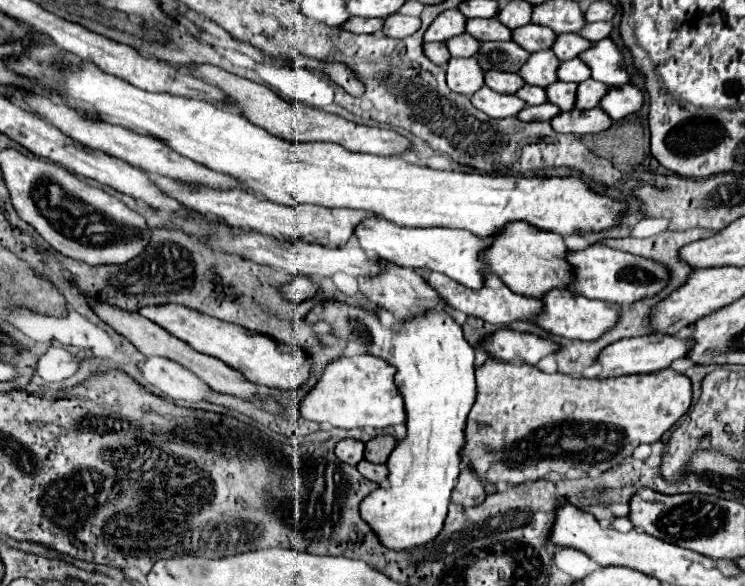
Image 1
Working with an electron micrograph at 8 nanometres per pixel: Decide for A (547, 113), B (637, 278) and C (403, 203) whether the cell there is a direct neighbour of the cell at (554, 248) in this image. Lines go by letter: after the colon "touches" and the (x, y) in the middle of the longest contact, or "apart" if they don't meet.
A: apart
B: touches (572, 269)
C: touches (528, 225)

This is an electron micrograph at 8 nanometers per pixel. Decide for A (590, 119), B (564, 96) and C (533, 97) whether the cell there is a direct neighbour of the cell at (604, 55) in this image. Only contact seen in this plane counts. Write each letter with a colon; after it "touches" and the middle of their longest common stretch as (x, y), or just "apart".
A: apart
B: apart
C: apart

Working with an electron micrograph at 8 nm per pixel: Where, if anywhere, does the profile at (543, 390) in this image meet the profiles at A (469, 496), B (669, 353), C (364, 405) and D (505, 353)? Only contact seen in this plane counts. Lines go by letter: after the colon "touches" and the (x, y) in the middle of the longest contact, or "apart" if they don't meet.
A: touches (475, 472)
B: touches (635, 373)
C: apart
D: touches (511, 361)

